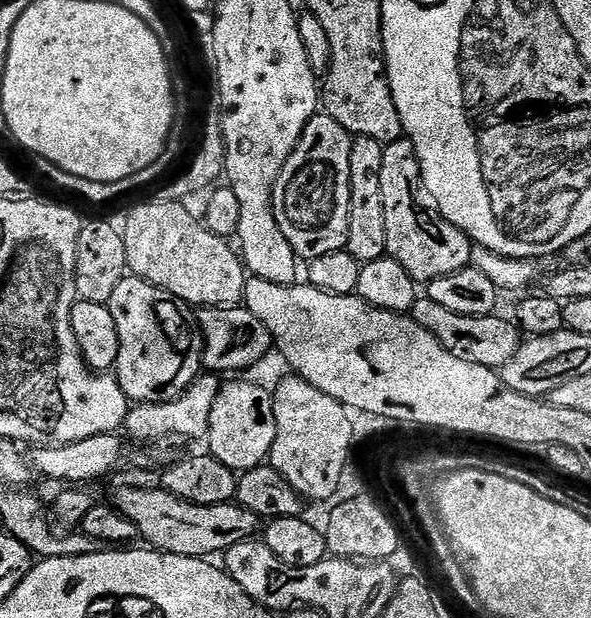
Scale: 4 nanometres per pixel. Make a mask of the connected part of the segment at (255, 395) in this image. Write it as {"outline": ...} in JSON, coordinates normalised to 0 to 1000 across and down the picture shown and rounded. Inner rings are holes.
{"outline":[[[415,615],[382,620],[364,644],[364,657],[357,657],[352,712],[352,736],[398,765],[409,767],[447,752],[465,715],[465,663],[457,629],[420,621]]]}

